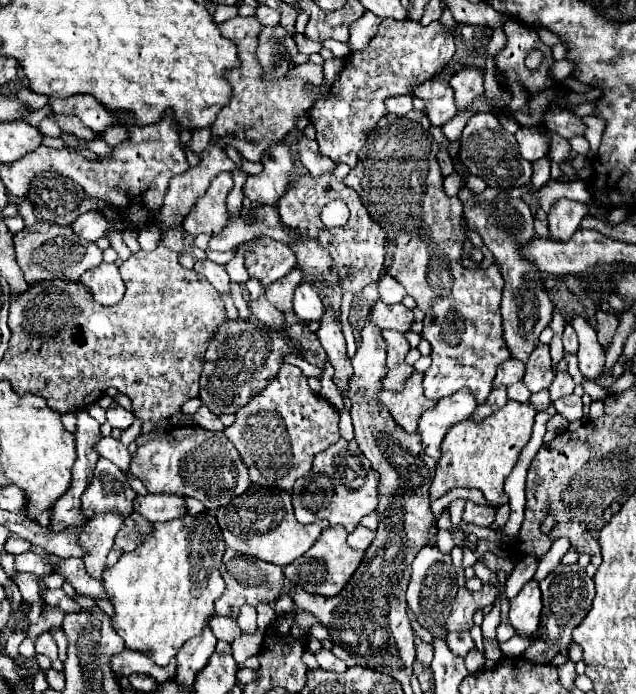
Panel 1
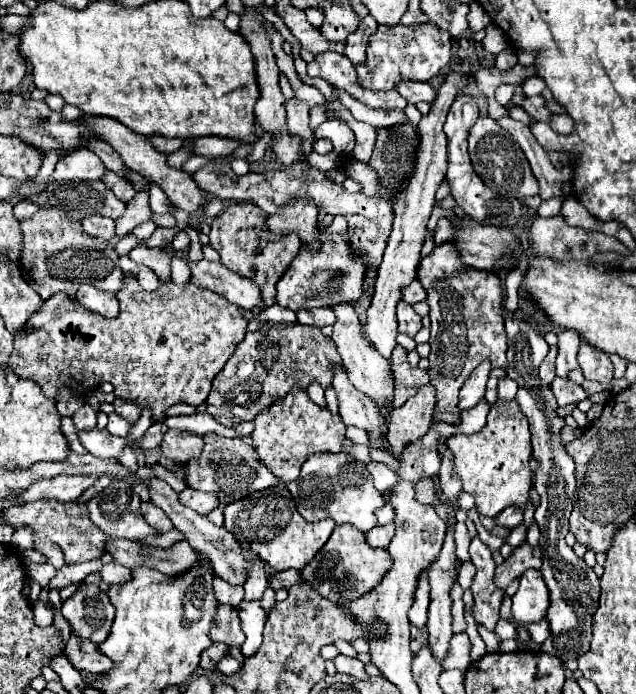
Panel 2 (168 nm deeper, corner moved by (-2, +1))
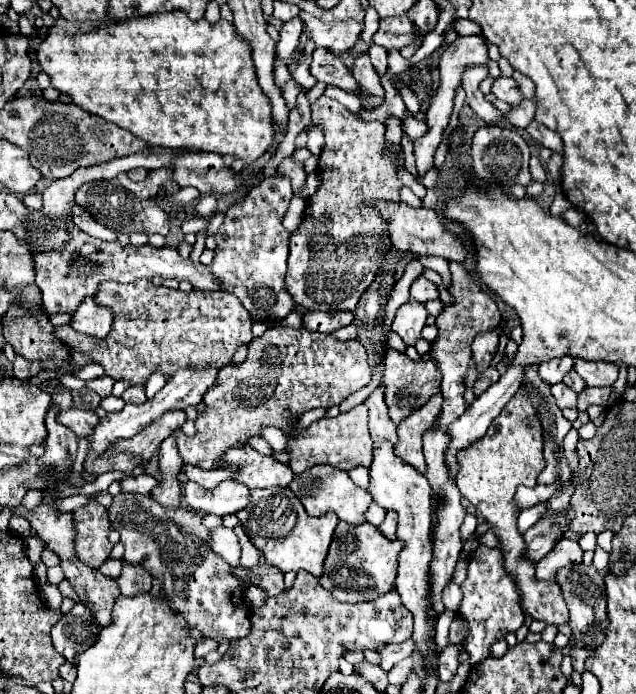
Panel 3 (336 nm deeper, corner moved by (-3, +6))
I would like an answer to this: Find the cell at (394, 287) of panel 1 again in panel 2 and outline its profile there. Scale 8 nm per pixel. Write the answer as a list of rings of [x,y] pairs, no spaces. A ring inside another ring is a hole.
[[[412,281],[410,285],[402,287],[402,301],[404,301],[404,303],[424,301],[424,287],[420,285],[420,281]]]

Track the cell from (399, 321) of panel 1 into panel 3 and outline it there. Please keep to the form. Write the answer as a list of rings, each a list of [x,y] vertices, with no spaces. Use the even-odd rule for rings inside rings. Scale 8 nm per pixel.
[[[409,298],[399,310],[391,324],[391,330],[397,332],[405,344],[413,346],[421,338],[421,330],[427,320],[427,310],[423,304],[419,304],[415,298]]]

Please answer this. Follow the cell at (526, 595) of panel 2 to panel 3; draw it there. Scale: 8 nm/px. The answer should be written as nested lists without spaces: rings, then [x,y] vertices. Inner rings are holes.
[[[561,538],[561,542],[541,560],[537,562],[537,578],[539,580],[549,580],[555,578],[559,568],[573,566],[583,562],[583,550],[575,540]]]

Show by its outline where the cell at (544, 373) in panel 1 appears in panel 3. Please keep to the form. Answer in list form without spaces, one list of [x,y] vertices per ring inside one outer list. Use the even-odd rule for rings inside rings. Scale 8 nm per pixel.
[[[555,358],[555,360],[549,360],[549,362],[543,362],[539,366],[539,376],[547,382],[547,384],[557,384],[561,382],[561,378],[573,368],[575,364],[575,358]]]

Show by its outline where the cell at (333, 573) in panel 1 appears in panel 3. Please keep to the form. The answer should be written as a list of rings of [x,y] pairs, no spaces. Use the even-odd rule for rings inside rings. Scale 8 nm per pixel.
[[[339,522],[329,546],[325,560],[325,574],[321,576],[321,586],[325,586],[339,602],[369,602],[387,594],[395,588],[397,576],[397,558],[405,542],[385,538],[377,526],[365,524],[347,524]]]

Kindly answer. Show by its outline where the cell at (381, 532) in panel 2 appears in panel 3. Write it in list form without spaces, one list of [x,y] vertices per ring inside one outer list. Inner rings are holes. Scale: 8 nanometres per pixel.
[[[393,510],[387,512],[387,516],[385,516],[383,524],[379,526],[379,530],[381,530],[381,534],[385,534],[385,538],[397,538],[395,536],[395,530],[397,530],[397,514],[393,514]]]

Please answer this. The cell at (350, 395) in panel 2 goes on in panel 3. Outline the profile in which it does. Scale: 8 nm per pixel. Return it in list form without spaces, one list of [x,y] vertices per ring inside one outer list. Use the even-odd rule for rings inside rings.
[[[381,446],[377,448],[373,458],[373,466],[369,468],[369,488],[367,492],[371,494],[373,502],[379,504],[385,510],[395,510],[399,514],[399,538],[405,540],[407,544],[407,554],[401,554],[399,558],[399,572],[397,572],[397,582],[395,588],[401,594],[401,600],[405,608],[413,614],[415,618],[415,632],[413,640],[425,656],[429,652],[427,640],[433,636],[433,628],[429,626],[427,618],[427,596],[429,596],[429,562],[431,562],[431,542],[429,542],[429,530],[431,530],[431,496],[433,490],[423,474],[417,474],[413,466],[407,462],[401,462],[393,454],[393,446]]]

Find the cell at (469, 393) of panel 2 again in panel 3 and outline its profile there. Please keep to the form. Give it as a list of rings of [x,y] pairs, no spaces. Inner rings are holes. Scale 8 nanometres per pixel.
[[[493,328],[489,332],[481,332],[477,334],[477,338],[473,340],[473,360],[477,364],[477,370],[479,372],[485,372],[489,368],[489,362],[491,358],[495,356],[497,352],[497,344],[499,344],[499,328]]]

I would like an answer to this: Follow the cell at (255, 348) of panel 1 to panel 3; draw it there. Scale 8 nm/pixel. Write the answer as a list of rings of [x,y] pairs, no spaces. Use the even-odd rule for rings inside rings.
[[[269,328],[263,336],[255,338],[249,344],[249,354],[243,364],[221,368],[217,386],[213,386],[213,390],[209,390],[209,394],[205,394],[203,398],[205,412],[197,418],[197,434],[185,436],[181,429],[172,433],[179,446],[179,454],[183,458],[183,466],[201,466],[205,470],[225,468],[225,452],[235,446],[245,446],[253,436],[261,436],[263,426],[277,426],[285,430],[303,412],[341,404],[347,396],[361,390],[369,382],[371,368],[367,364],[367,352],[359,340],[341,342],[333,334],[311,332],[307,328]]]

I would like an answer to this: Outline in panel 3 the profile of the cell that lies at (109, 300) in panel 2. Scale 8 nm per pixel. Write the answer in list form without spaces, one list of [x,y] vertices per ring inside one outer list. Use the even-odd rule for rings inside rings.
[[[91,296],[77,308],[77,312],[73,314],[71,326],[73,326],[73,330],[77,330],[81,334],[105,338],[111,332],[111,314],[109,314],[109,310],[97,306]]]

